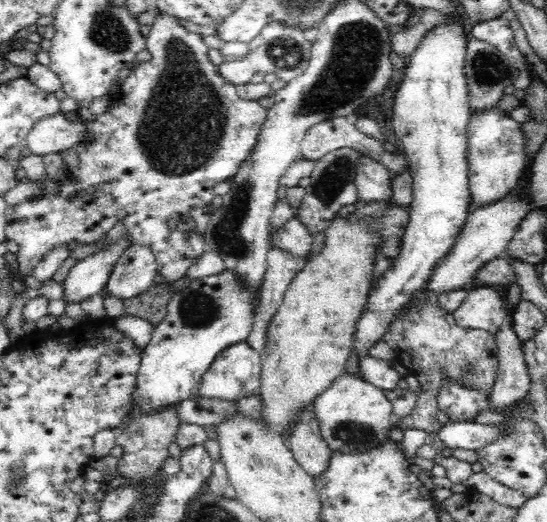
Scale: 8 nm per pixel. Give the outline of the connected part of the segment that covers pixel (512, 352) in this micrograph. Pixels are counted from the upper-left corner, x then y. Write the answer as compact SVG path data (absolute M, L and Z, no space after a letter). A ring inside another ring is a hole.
M514 307L505 313L505 321L501 324L501 329L495 334L495 340L497 340L497 358L499 358L499 370L497 373L496 381L493 387L490 389L489 396L489 411L503 411L513 405L513 403L522 400L530 389L531 377L528 371L527 362L524 358L524 353L522 350L522 343L517 334L512 328L512 311Z

